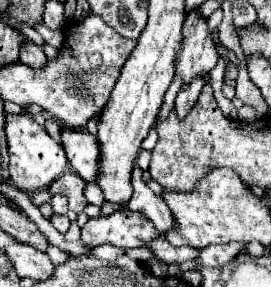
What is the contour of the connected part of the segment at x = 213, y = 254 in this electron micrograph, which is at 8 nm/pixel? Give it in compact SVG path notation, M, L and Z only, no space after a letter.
M229 243L229 245L209 245L207 249L201 249L199 257L195 259L201 265L207 267L223 267L231 259L235 259L241 251L245 251L247 243Z

